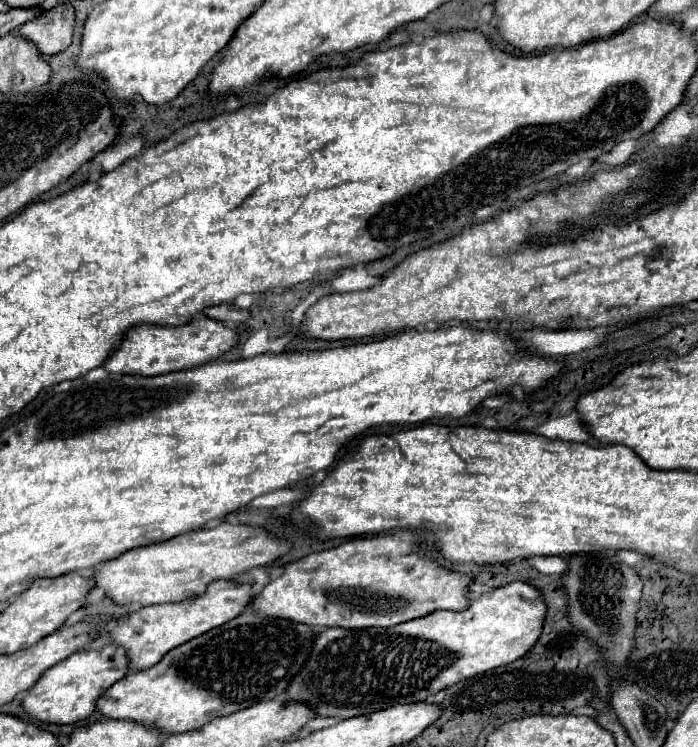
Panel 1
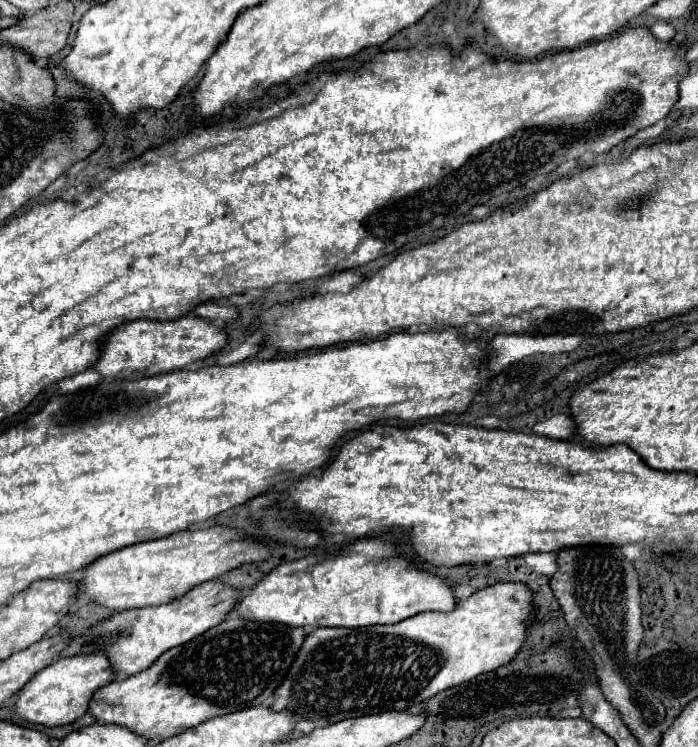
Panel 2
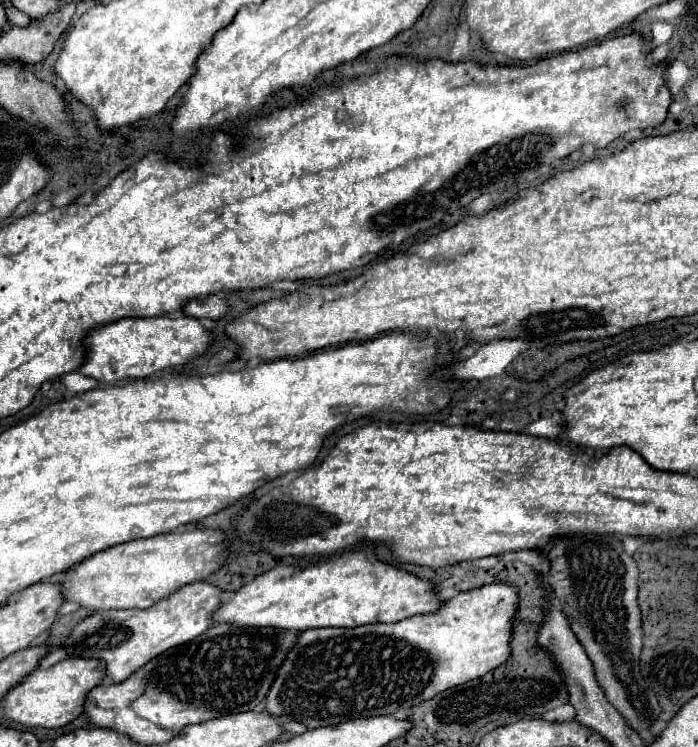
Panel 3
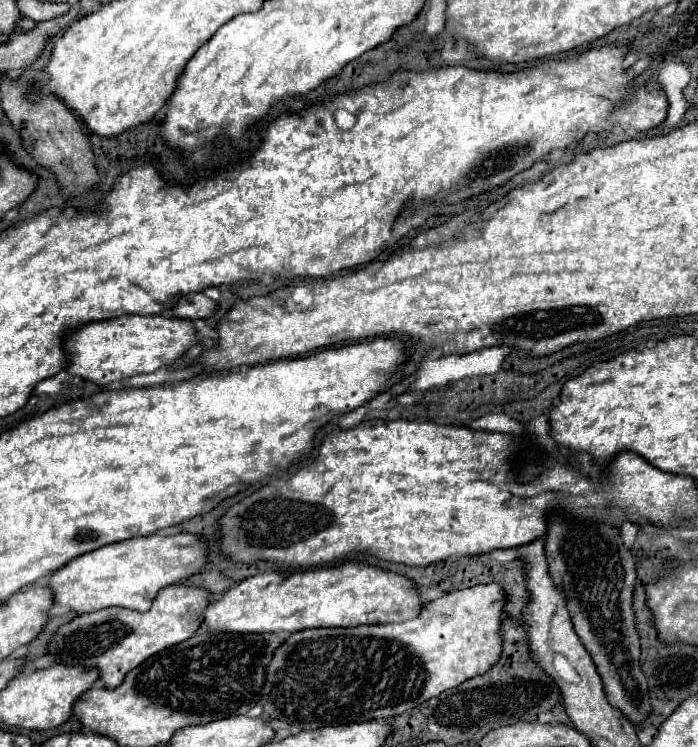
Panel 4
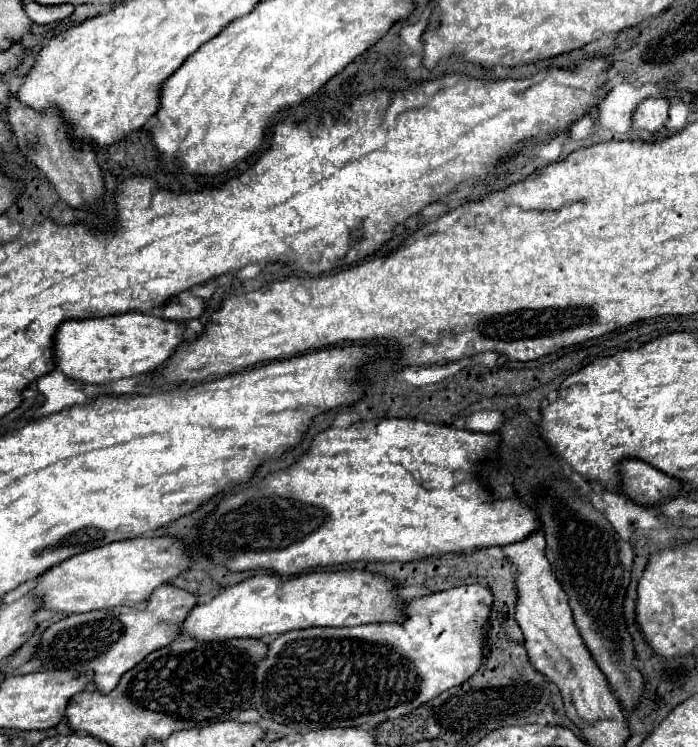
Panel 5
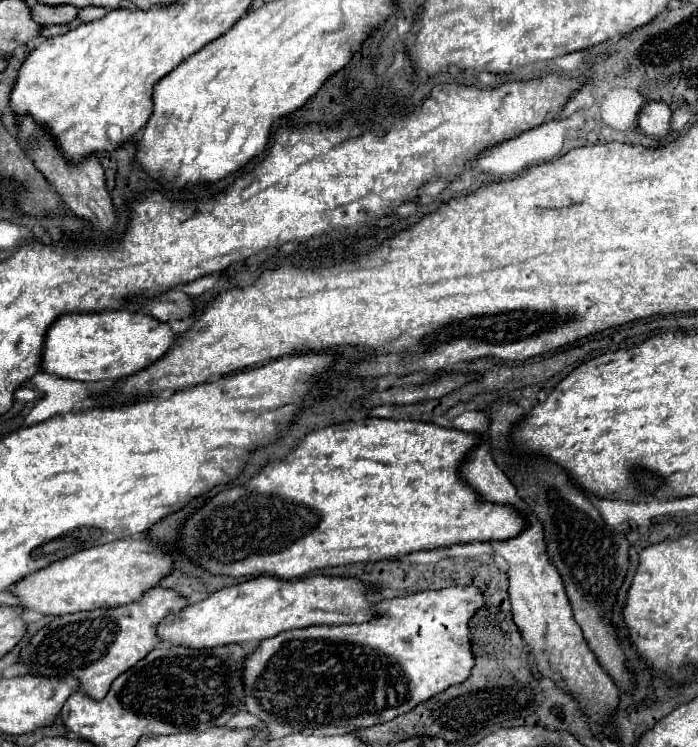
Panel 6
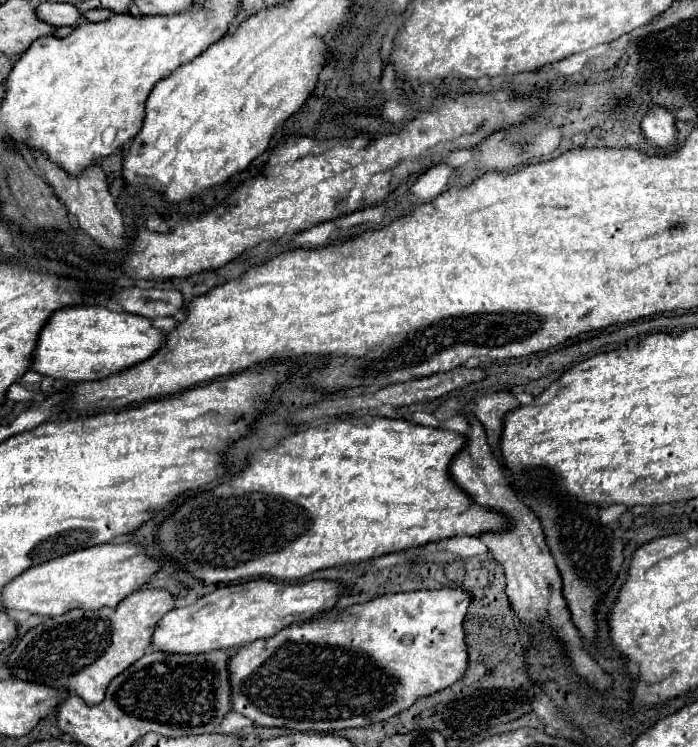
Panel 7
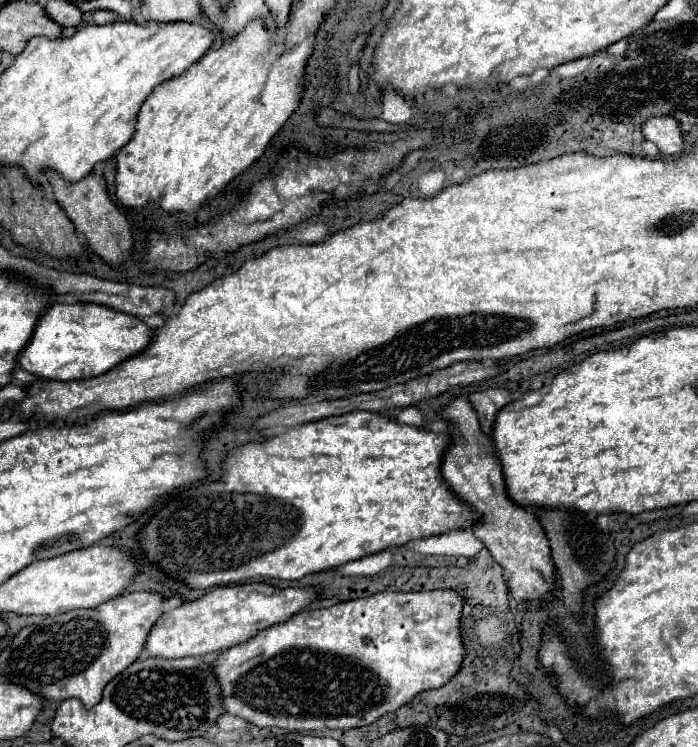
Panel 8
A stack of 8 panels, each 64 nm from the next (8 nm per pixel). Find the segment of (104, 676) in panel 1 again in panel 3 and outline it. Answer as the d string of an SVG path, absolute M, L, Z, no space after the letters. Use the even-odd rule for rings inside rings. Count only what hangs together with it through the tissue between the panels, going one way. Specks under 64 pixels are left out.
M68 658L50 668L36 668L20 684L8 690L2 698L4 716L26 728L58 728L70 724L82 714L86 694L104 678L106 666L100 660Z

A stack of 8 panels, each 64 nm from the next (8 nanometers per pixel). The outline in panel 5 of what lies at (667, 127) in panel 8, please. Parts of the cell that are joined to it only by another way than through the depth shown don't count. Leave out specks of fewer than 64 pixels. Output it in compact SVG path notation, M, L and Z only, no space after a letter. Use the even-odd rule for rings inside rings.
M664 98L642 100L640 106L636 108L634 116L632 116L632 122L634 122L634 126L656 134L668 122L668 108L670 108L668 100L664 100Z

